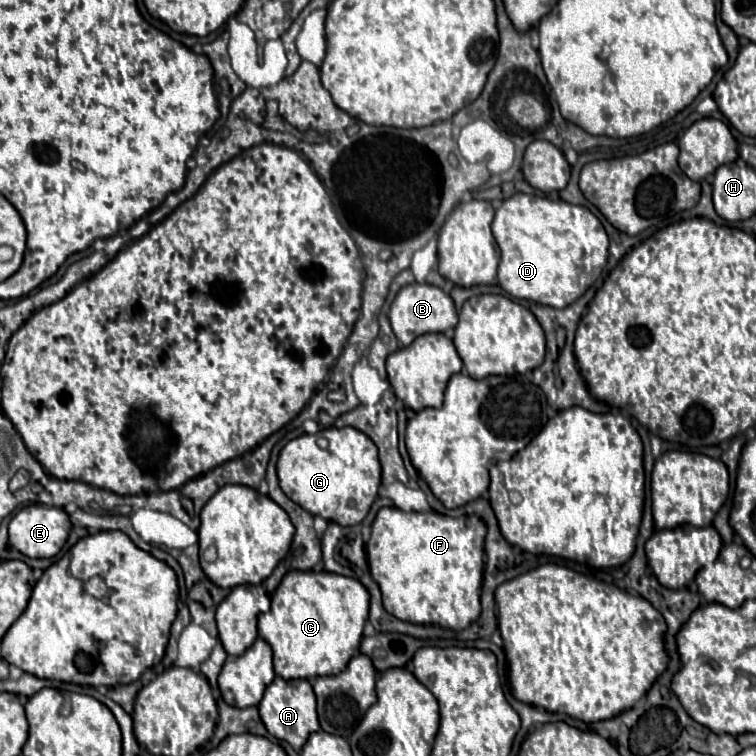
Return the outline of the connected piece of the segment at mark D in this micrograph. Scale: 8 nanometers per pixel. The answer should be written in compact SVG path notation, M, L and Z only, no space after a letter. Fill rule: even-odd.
M513 194L497 208L493 236L501 248L497 284L519 300L565 308L581 298L601 276L609 258L609 238L585 208L537 194Z

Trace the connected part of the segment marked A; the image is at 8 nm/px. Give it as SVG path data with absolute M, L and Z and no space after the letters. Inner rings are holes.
M277 676L265 690L265 696L259 704L259 714L261 714L261 720L267 728L267 732L271 736L275 736L277 740L289 742L293 746L293 750L297 750L297 752L307 742L309 734L319 730L319 720L317 720L317 710L315 710L315 694L307 680L283 680Z

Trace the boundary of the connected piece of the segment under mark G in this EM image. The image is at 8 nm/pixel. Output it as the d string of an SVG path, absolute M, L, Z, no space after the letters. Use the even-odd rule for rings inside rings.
M327 428L319 434L303 434L291 440L279 454L277 474L281 490L289 500L305 508L309 514L321 516L327 522L337 522L339 526L359 524L377 498L381 484L377 448L355 428ZM319 436L329 440L325 450L317 446Z

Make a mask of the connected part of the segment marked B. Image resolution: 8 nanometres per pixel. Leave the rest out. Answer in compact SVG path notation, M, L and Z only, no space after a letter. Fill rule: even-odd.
M407 284L399 290L397 298L391 304L389 312L391 328L401 342L401 346L409 346L417 336L429 334L429 332L445 332L447 328L457 326L457 310L449 294L445 294L441 288L431 284Z

